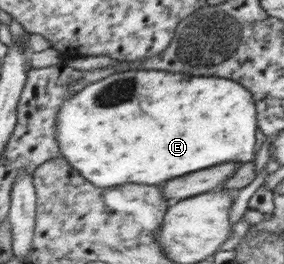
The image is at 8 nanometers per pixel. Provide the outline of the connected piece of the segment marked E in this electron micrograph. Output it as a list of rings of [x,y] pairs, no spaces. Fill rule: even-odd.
[[[130,70],[111,74],[98,82],[87,85],[83,90],[75,92],[71,98],[67,98],[65,102],[61,102],[57,116],[55,116],[55,141],[59,147],[59,156],[65,158],[65,161],[71,166],[75,166],[75,170],[79,170],[79,174],[83,174],[83,178],[91,178],[91,182],[95,182],[95,186],[117,186],[117,184],[125,184],[125,182],[135,182],[135,184],[161,184],[169,178],[187,174],[187,172],[195,172],[201,168],[209,168],[215,164],[223,164],[223,162],[253,162],[253,134],[258,127],[258,118],[255,118],[254,98],[251,97],[250,90],[243,87],[241,83],[227,78],[205,78],[205,76],[187,76],[183,73],[163,72],[163,70]]]

